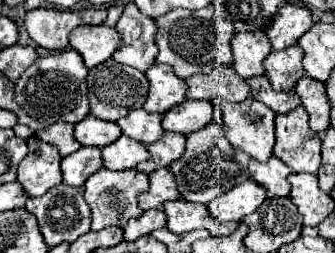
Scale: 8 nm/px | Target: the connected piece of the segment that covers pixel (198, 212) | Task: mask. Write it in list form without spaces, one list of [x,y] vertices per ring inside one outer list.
[[[184,199],[166,201],[164,211],[168,215],[166,227],[174,235],[184,235],[196,229],[208,229],[214,237],[224,237],[238,229],[238,223],[228,225],[220,219],[214,219],[214,215],[210,215],[208,207],[202,203],[190,203]]]

